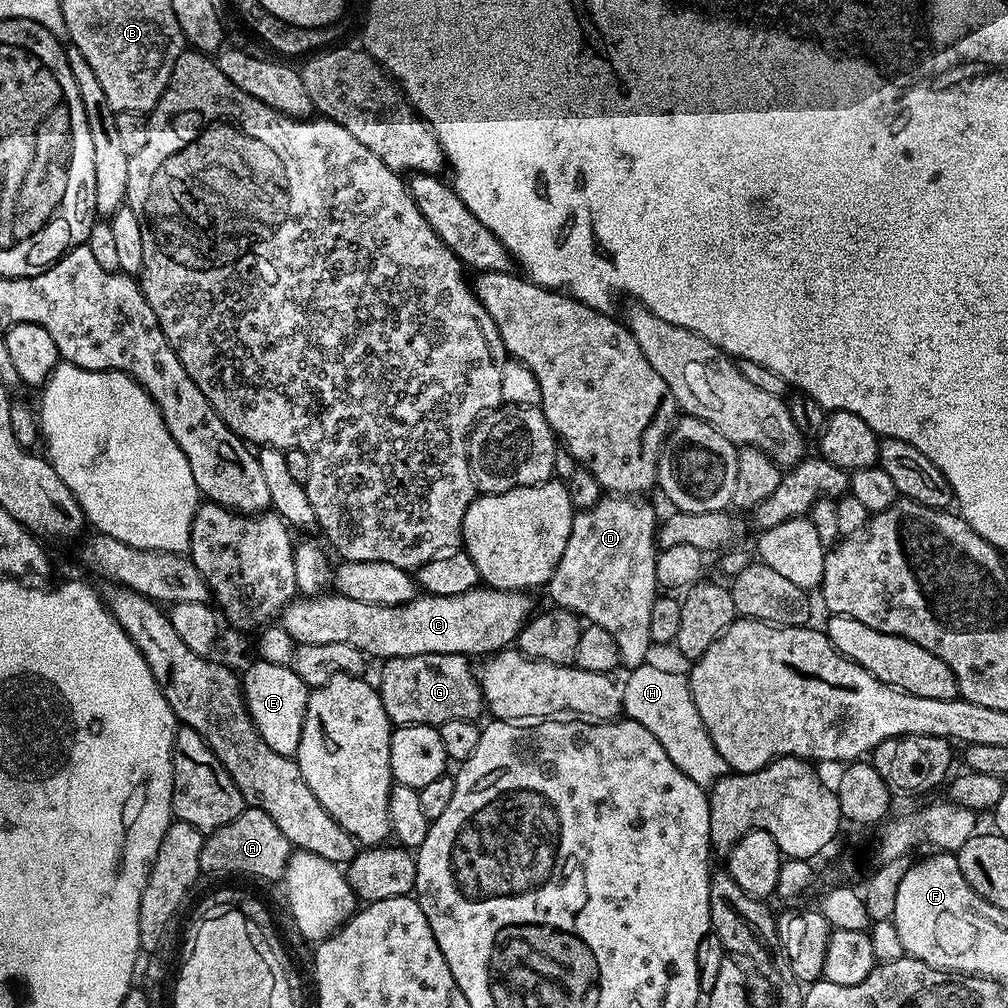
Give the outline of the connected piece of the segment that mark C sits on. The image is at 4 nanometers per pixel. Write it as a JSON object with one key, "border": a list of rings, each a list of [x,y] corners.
{"border":[[[477,586],[470,589],[466,594],[458,594],[457,596],[429,596],[427,594],[417,595],[415,600],[411,600],[408,604],[402,604],[399,608],[394,606],[374,606],[370,602],[354,602],[354,598],[346,598],[339,594],[321,594],[318,596],[306,596],[297,598],[284,609],[282,613],[282,627],[286,630],[286,634],[290,634],[290,638],[294,638],[297,644],[325,644],[326,642],[346,642],[346,646],[354,646],[359,652],[364,653],[365,657],[380,656],[381,661],[393,660],[399,656],[413,656],[414,654],[458,654],[469,658],[487,657],[489,654],[505,651],[517,639],[525,624],[532,619],[534,609],[532,609],[532,600],[527,591],[523,592],[507,592],[506,590],[498,590],[497,588],[489,588],[487,586]]]}

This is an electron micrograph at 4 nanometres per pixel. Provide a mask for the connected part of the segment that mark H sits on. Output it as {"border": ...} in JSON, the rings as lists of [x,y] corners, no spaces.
{"border":[[[645,662],[642,666],[631,669],[627,673],[628,681],[623,681],[624,694],[623,715],[627,719],[638,722],[662,742],[662,750],[670,754],[670,762],[686,774],[694,782],[702,786],[711,786],[721,776],[729,775],[728,764],[718,754],[702,718],[698,714],[698,706],[694,706],[694,698],[690,694],[688,677],[682,671],[671,672],[668,668],[659,668],[653,662]]]}

